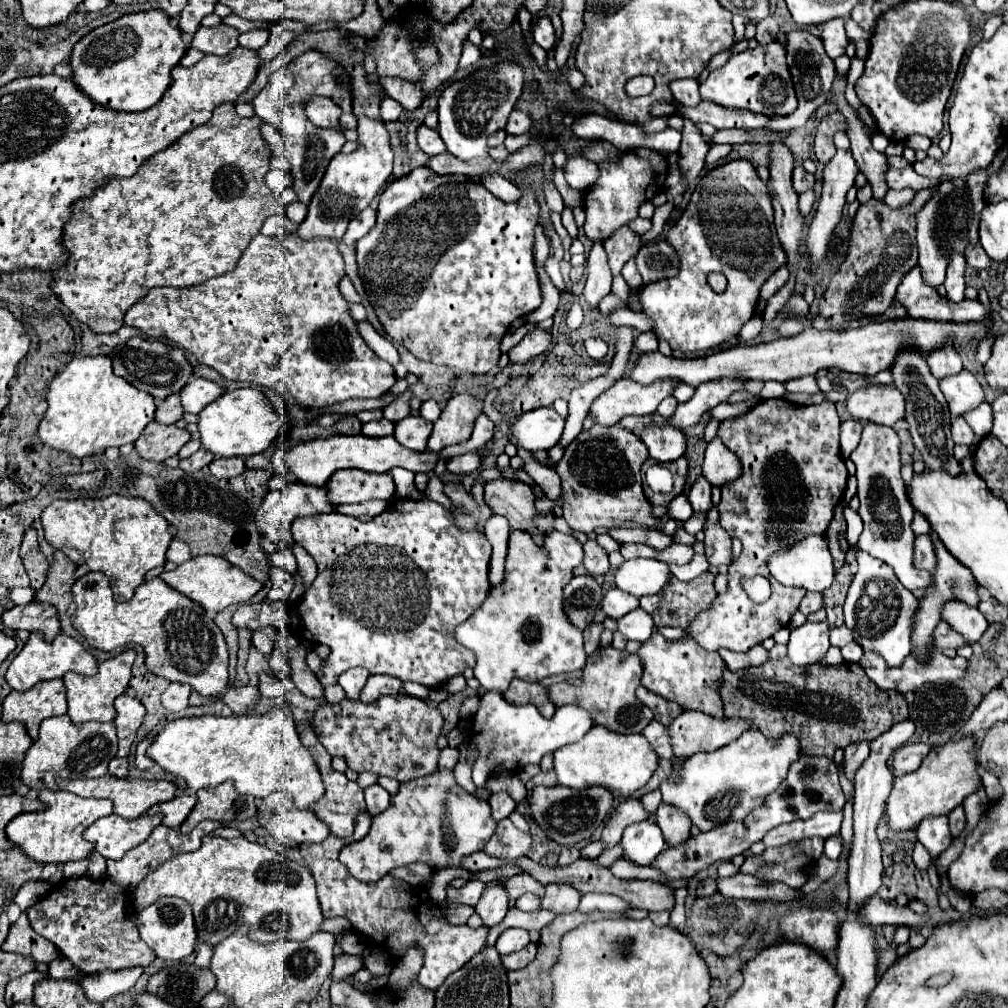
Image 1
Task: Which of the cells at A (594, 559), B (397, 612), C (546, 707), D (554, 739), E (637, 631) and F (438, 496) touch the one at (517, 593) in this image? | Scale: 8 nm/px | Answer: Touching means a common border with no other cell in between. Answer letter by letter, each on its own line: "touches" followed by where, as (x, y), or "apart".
A: touches (583, 553)
B: touches (463, 622)
C: touches (520, 680)
D: touches (495, 690)
E: apart
F: apart

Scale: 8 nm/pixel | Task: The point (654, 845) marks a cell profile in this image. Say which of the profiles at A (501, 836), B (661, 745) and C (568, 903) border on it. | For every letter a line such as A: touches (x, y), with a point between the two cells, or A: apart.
A: apart
B: apart
C: apart

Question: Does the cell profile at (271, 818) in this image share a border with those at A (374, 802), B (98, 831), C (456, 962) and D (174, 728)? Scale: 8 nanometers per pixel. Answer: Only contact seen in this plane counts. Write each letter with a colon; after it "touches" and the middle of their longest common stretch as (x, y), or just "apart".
A: apart
B: apart
C: touches (314, 842)
D: touches (290, 799)

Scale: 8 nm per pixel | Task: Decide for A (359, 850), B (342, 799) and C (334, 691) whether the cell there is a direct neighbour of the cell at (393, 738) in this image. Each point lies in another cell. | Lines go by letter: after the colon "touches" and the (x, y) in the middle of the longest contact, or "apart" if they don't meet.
A: touches (419, 777)
B: touches (319, 740)
C: touches (337, 703)

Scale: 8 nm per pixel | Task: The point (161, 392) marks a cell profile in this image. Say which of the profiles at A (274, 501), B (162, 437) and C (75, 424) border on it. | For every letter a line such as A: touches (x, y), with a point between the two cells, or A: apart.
A: apart
B: apart
C: touches (128, 381)

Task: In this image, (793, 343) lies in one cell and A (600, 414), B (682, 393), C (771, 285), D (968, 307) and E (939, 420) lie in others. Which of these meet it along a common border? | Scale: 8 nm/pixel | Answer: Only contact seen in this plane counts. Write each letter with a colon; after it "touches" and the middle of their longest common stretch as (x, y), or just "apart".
A: touches (652, 381)
B: touches (688, 384)
C: apart
D: touches (947, 321)
E: touches (906, 347)

